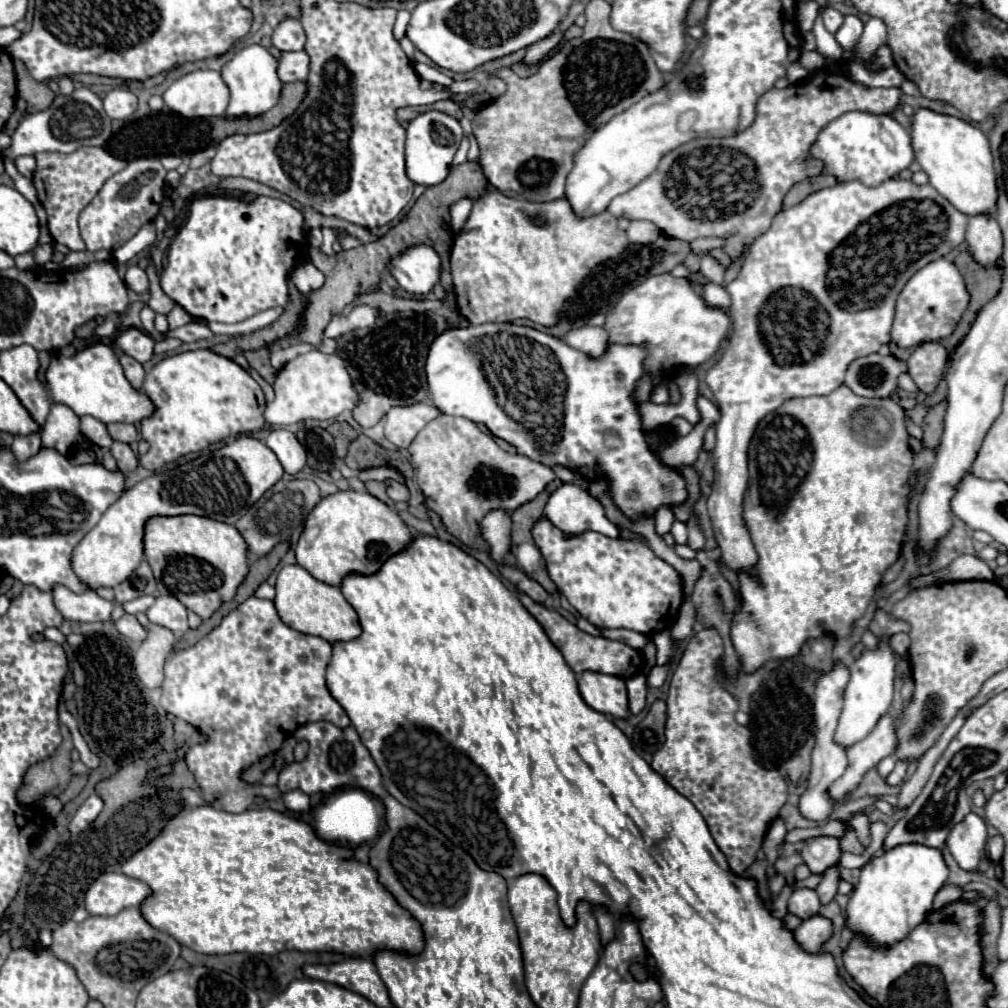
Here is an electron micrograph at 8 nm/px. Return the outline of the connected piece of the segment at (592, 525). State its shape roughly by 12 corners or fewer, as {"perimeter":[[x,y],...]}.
{"perimeter":[[576,483],[552,491],[544,513],[568,535],[620,535],[602,503]]}

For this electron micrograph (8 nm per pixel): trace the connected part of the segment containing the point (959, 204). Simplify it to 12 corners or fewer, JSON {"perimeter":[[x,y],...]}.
{"perimeter":[[918,109],[912,149],[930,185],[968,217],[994,213],[990,141]]}

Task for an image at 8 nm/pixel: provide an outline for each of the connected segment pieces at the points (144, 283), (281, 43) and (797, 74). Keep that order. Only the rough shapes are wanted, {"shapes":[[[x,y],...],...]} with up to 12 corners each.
{"shapes":[[[128,267],[124,281],[128,289],[142,293],[148,289],[146,271]],[[286,17],[272,33],[280,51],[302,51],[300,19]],[[798,63],[788,67],[792,85],[806,79],[806,69]]]}

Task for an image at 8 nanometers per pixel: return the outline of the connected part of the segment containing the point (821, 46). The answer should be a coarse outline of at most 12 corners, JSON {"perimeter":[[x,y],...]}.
{"perimeter":[[818,9],[814,27],[818,53],[830,59],[840,59],[842,49],[834,35],[822,23]]}

